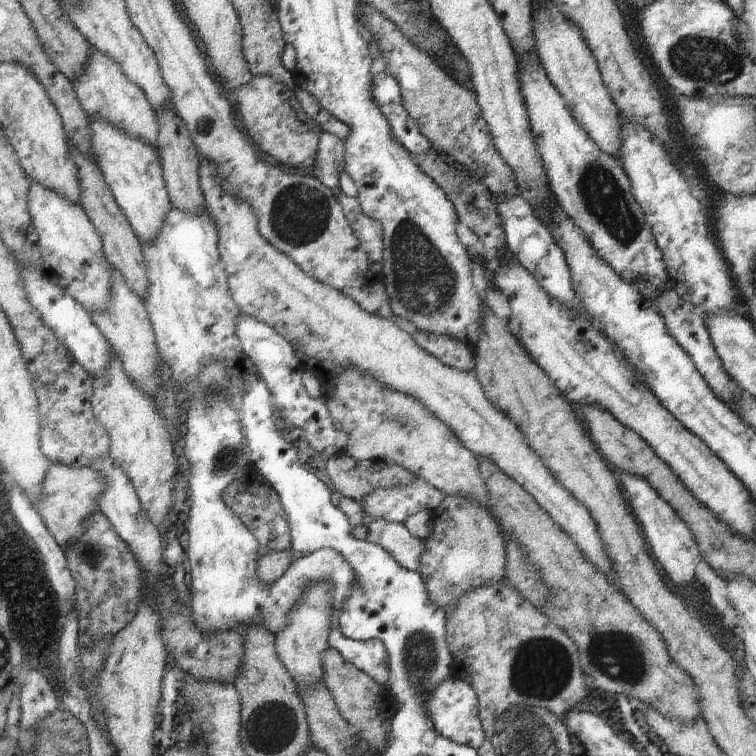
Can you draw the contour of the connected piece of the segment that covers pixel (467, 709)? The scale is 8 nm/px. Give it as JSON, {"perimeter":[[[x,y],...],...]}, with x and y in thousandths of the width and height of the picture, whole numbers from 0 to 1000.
{"perimeter":[[[593,896],[585,905],[570,913],[562,935],[575,967],[585,974],[614,987],[632,992],[643,979],[639,960],[632,950],[634,937],[631,918],[612,899]]]}

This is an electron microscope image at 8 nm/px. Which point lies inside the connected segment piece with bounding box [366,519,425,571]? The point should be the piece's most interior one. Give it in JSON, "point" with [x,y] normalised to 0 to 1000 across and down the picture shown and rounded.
{"point":[536,725]}

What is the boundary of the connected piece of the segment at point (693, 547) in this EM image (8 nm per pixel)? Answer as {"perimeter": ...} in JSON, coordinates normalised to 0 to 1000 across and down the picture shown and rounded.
{"perimeter":[[[813,623],[820,642],[828,648],[827,659],[836,672],[836,680],[849,696],[851,709],[860,722],[866,739],[876,746],[874,751],[881,754],[884,765],[894,775],[913,775],[919,769],[919,757],[925,751],[925,743],[930,741],[923,728],[918,708],[910,694],[892,677],[892,673],[854,638],[851,632]]]}

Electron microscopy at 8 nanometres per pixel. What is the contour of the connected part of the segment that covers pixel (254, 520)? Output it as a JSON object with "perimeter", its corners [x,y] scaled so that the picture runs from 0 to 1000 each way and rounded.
{"perimeter":[[[328,611],[323,622],[324,624],[320,624],[292,651],[296,667],[316,683],[323,696],[336,708],[347,737],[365,729],[385,728],[382,688],[372,668],[368,652],[339,622],[336,612]]]}

